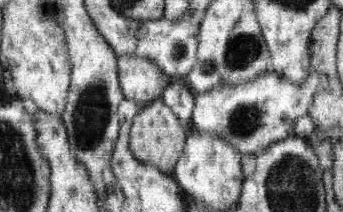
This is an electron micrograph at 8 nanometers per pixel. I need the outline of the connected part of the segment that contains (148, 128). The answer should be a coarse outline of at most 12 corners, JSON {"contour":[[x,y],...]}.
{"contour":[[160,98],[133,119],[135,159],[165,173],[190,130]]}

